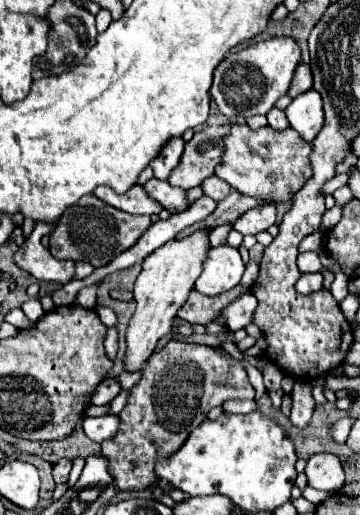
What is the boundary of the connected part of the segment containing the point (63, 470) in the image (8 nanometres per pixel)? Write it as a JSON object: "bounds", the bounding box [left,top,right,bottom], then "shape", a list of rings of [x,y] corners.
{"bounds":[52,460,72,484],"shape":[[[58,460],[58,464],[54,464],[54,470],[52,470],[54,482],[56,484],[66,484],[70,470],[72,470],[72,462],[70,460]]]}

